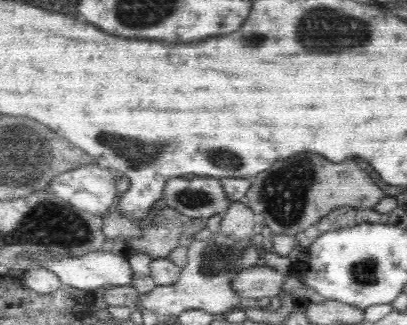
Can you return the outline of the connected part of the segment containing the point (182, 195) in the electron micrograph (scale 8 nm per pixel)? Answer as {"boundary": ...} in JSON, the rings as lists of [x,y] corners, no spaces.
{"boundary":[[[210,176],[195,177],[192,180],[186,180],[184,177],[170,178],[164,192],[162,192],[160,201],[160,204],[166,204],[188,218],[204,220],[214,216],[214,214],[222,214],[233,203],[226,197],[220,180]]]}

